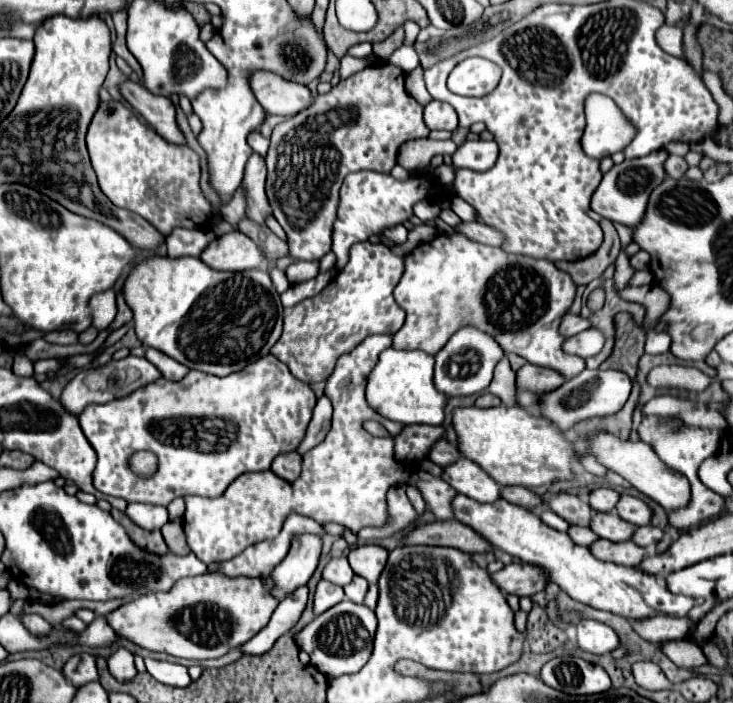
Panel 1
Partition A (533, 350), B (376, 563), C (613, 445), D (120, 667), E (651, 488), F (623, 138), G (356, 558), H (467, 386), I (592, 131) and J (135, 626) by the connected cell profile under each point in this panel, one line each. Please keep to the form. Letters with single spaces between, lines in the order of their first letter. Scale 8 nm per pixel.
A
B G
C E
D
F I
H
J

